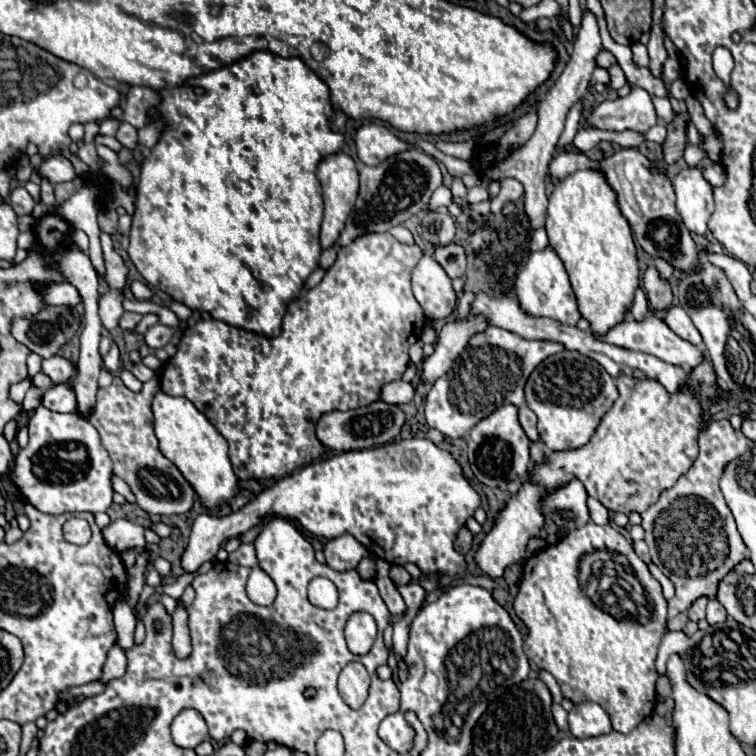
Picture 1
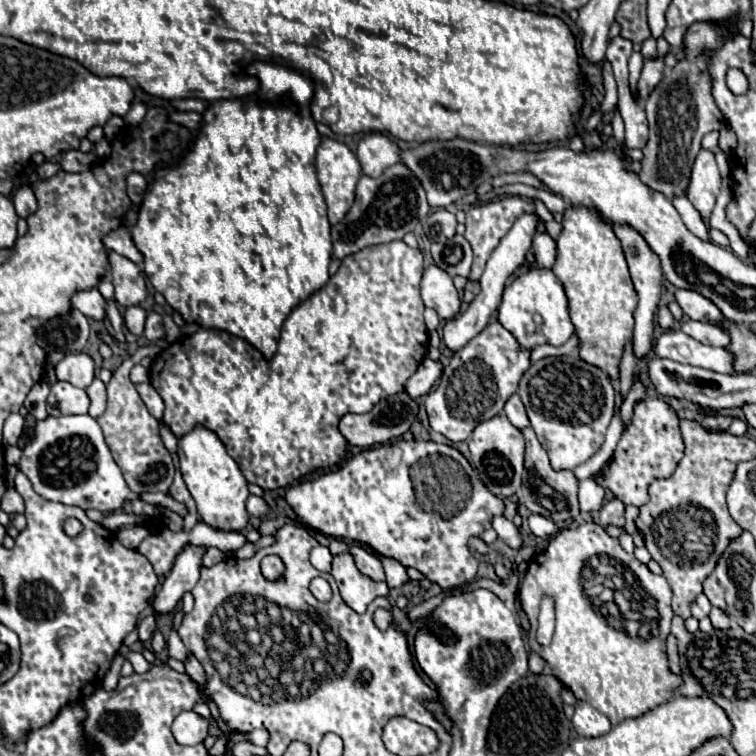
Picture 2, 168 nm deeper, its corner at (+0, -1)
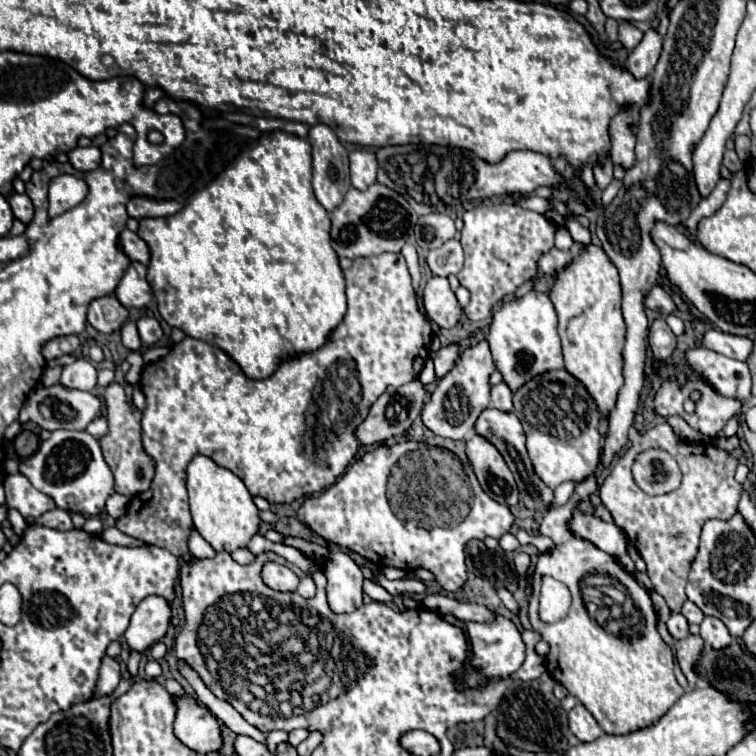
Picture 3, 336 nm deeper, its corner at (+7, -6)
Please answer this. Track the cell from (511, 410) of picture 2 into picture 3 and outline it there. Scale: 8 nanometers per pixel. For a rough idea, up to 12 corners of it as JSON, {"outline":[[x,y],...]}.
{"outline":[[505,383],[491,387],[491,405],[511,411],[513,393]]}

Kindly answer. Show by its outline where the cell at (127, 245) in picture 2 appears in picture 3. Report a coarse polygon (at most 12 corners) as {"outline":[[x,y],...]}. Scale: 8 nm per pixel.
{"outline":[[125,229],[121,247],[131,261],[149,265],[147,243],[137,233]]}

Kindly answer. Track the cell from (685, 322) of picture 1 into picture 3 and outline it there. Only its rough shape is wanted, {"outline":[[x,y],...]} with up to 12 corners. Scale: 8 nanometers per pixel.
{"outline":[[715,331],[705,333],[703,345],[745,361],[753,351],[751,339]]}

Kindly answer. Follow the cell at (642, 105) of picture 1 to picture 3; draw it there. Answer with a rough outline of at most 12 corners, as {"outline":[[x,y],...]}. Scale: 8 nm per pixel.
{"outline":[[649,27],[625,65],[637,77],[653,73],[663,37]]}

